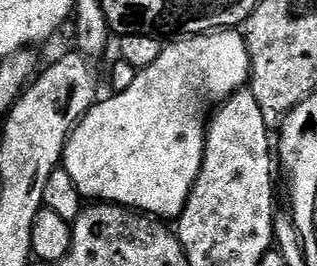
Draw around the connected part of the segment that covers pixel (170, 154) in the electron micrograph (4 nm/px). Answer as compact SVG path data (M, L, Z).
M216 29L214 33L198 33L195 37L180 36L178 39L171 39L164 44L161 55L157 55L157 63L149 63L145 70L145 81L147 86L143 89L143 121L127 121L127 100L126 93L115 93L104 99L96 100L91 109L75 125L75 130L67 136L67 146L63 148L63 159L61 168L69 171L73 183L77 183L77 191L84 197L95 203L110 203L112 205L126 205L128 209L134 209L146 213L156 219L178 219L183 214L185 203L195 186L197 175L201 171L203 162L203 143L207 139L207 126L209 114L216 107L228 101L234 93L240 92L248 84L251 76L251 60L247 50L247 39L242 32L235 29Z

